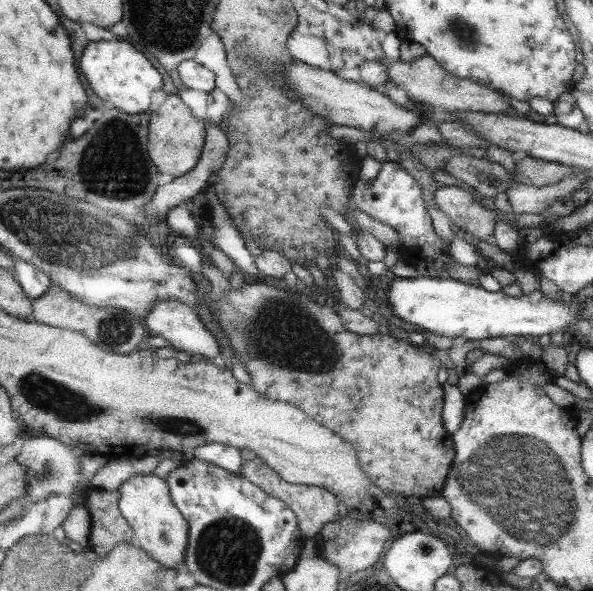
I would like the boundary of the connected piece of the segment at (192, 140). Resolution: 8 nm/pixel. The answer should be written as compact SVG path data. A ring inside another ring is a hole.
M169 94L151 116L153 116L153 136L149 138L149 156L153 156L153 163L160 169L161 175L175 179L193 171L193 168L200 163L199 156L201 150L204 150L203 140L206 140L201 119L195 117L192 109L175 94Z

